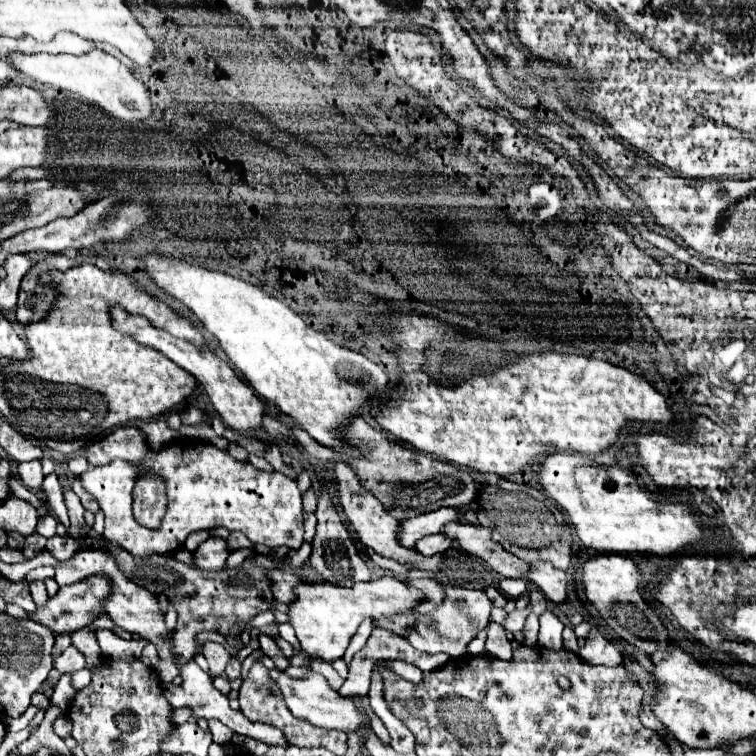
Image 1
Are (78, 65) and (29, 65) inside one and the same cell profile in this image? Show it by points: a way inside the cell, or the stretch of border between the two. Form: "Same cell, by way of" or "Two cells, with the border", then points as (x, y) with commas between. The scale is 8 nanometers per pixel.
Same cell, by way of (54, 65)

